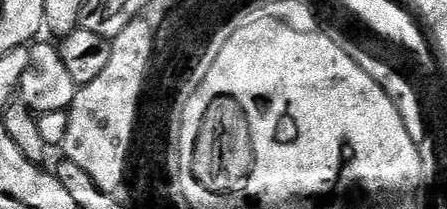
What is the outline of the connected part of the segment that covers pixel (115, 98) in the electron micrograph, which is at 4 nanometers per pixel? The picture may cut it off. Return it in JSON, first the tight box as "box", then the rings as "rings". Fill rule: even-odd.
{"box":[60,18,156,193],"rings":[[[139,18],[128,22],[120,34],[110,40],[108,66],[104,66],[92,82],[81,85],[75,91],[68,109],[68,128],[64,134],[64,142],[60,145],[61,155],[65,159],[76,162],[96,186],[105,192],[117,193],[118,187],[128,180],[128,165],[130,163],[130,146],[134,142],[134,124],[138,120],[138,106],[142,102],[142,88],[146,84],[146,77],[150,75],[150,60],[154,57],[154,38],[156,28],[146,20]]]}

